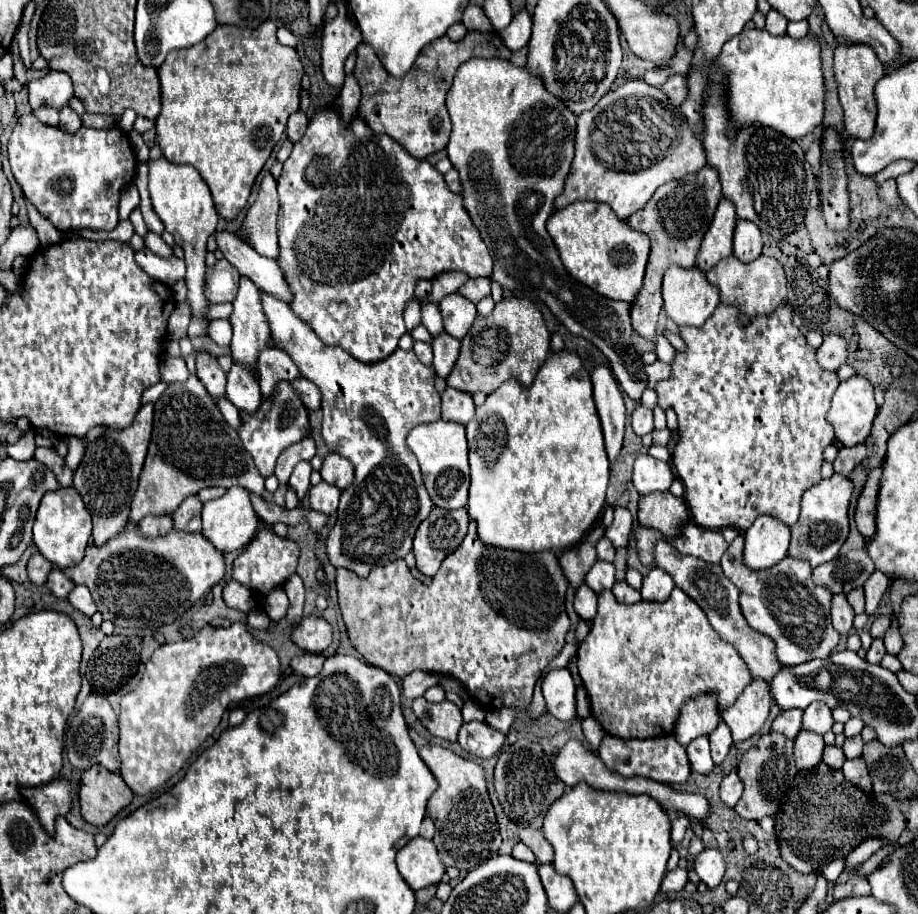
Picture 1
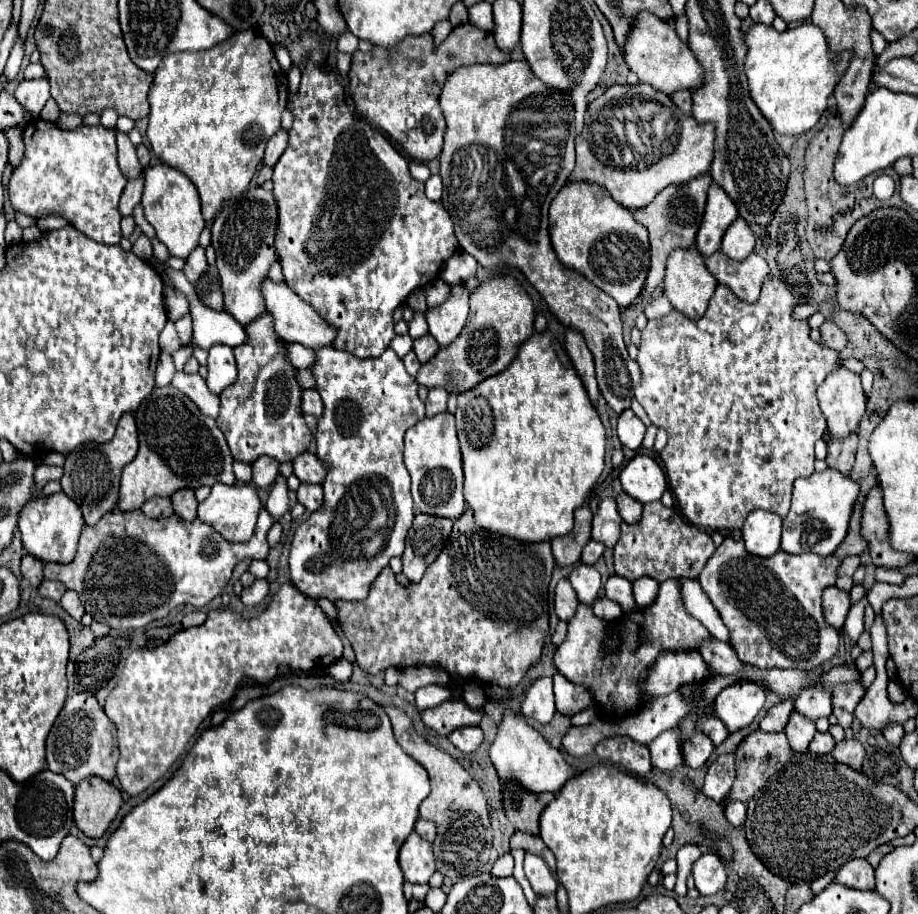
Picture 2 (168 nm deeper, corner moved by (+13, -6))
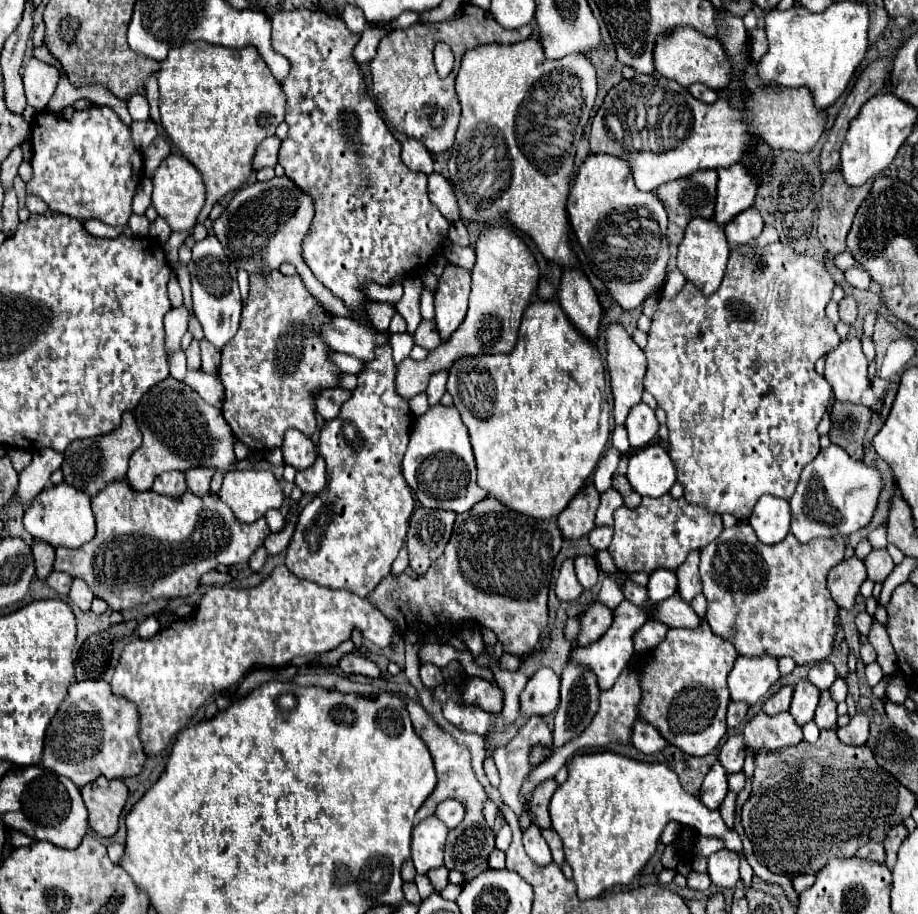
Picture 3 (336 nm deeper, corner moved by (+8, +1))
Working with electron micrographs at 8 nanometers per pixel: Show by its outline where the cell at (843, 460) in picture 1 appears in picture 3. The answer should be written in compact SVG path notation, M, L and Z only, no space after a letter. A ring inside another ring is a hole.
M834 400L830 410L830 418L832 418L830 442L846 450L852 458L862 460L864 456L862 440L870 426L870 416L872 412L868 406Z

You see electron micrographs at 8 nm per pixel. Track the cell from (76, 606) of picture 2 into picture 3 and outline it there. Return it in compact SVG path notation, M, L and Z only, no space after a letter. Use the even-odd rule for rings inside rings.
M74 578L72 582L72 590L70 590L70 600L80 608L80 610L90 610L90 604L94 600L94 594L92 590L88 588L88 584L80 578Z

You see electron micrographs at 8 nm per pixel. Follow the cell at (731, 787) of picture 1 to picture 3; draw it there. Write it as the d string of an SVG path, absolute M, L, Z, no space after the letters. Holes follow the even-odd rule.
M742 734L728 736L728 740L720 748L720 756L718 756L720 764L726 768L728 774L734 774L734 772L742 770L742 766L744 766L744 750L746 750L746 744L744 744Z

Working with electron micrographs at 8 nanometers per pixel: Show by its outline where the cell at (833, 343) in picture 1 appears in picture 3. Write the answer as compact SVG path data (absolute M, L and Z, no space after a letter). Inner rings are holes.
M844 296L840 300L840 320L852 324L856 320L856 314L858 314L858 302L854 296Z

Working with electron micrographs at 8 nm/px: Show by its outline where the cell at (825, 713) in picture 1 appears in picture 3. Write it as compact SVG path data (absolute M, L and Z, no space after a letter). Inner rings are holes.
M820 660L816 662L812 668L810 668L810 674L808 674L810 682L816 684L818 690L824 690L824 688L830 688L834 678L836 678L836 672L834 672L834 664L828 662L828 660Z

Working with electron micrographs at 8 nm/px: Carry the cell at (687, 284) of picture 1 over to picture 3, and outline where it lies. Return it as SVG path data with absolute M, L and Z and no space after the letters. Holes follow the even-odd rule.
M694 218L688 224L686 236L678 246L678 268L682 270L686 280L694 282L706 296L710 296L718 290L718 286L724 278L728 256L730 256L730 246L728 246L728 240L726 240L726 234L724 234L722 226L714 220Z

